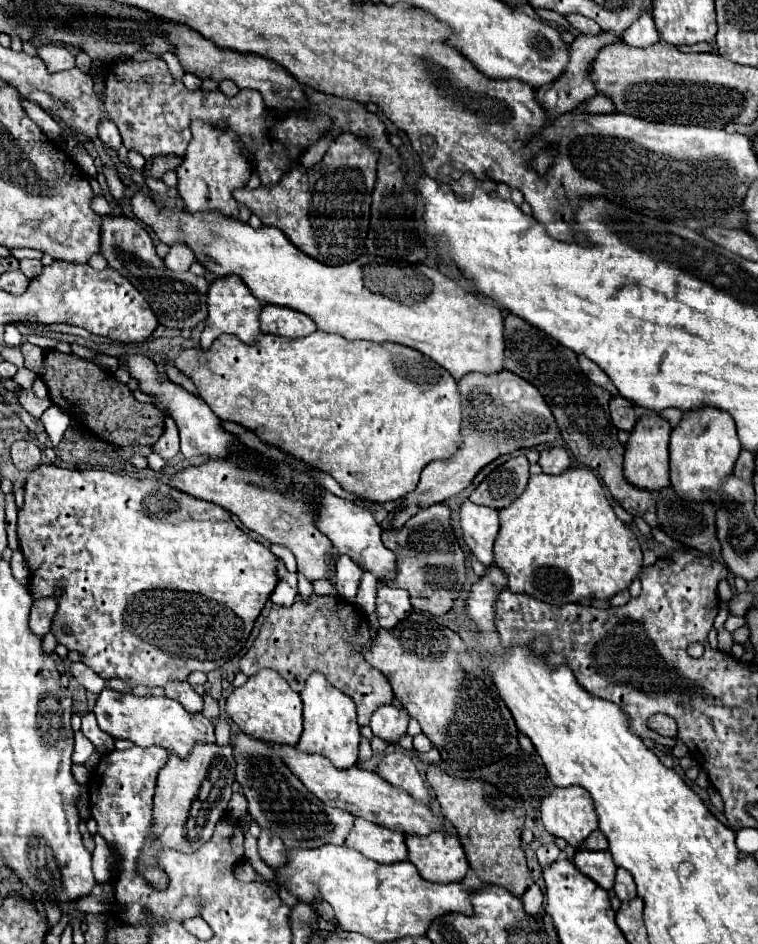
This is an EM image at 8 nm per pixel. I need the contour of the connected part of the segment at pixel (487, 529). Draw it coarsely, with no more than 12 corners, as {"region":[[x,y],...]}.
{"region":[[466,500],[460,508],[464,540],[492,566],[498,512]]}

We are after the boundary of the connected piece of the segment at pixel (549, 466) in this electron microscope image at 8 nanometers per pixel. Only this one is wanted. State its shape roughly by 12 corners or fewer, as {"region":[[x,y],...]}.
{"region":[[562,446],[544,448],[538,464],[546,474],[570,468],[570,454]]}

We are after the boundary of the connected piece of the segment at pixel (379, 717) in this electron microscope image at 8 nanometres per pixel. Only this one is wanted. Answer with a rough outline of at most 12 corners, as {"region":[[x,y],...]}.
{"region":[[380,706],[370,728],[376,738],[396,744],[406,736],[404,708]]}

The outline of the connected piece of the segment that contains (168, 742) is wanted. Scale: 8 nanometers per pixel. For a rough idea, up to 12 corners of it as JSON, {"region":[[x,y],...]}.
{"region":[[102,690],[98,726],[188,758],[214,724],[166,696]]}

